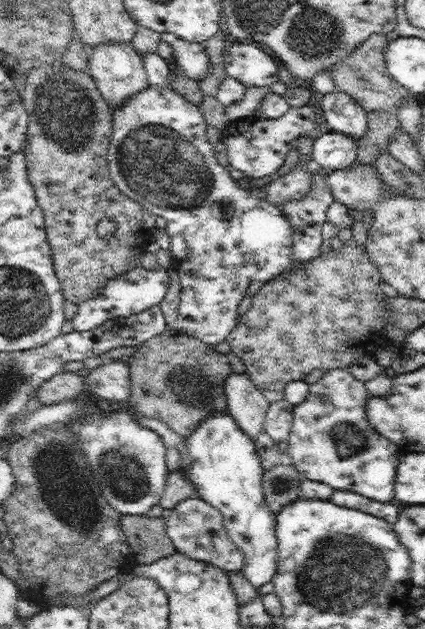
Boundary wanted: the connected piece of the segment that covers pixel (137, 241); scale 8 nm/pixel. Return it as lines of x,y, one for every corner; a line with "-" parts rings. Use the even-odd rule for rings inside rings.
58,61
33,68
26,76
21,95
29,114
27,145
23,150
27,175
45,218
47,240
53,251
54,271
61,284
64,300
80,305
96,298
107,280
136,268
134,261
143,257
147,242
154,240
156,216
126,196
111,179
107,150
113,131
113,111
89,71
75,71
-
103,218
116,223
117,230
112,238
98,237
96,228

